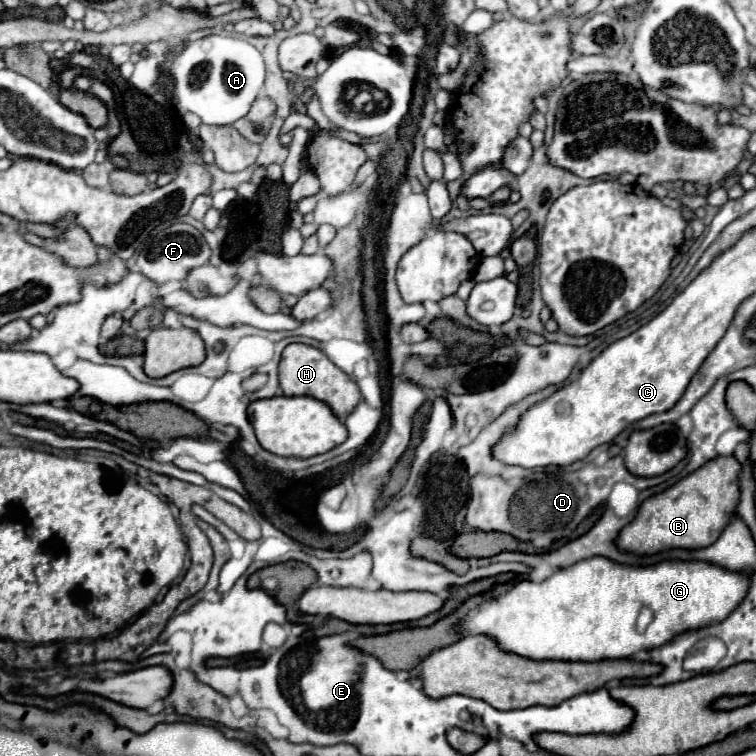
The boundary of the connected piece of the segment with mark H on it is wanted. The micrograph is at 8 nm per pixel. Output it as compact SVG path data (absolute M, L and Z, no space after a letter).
M291 343L285 347L279 363L279 383L283 395L311 395L323 403L327 403L337 417L343 417L353 411L353 407L361 401L361 393L357 383L343 373L335 363L327 359L327 355L311 345Z

